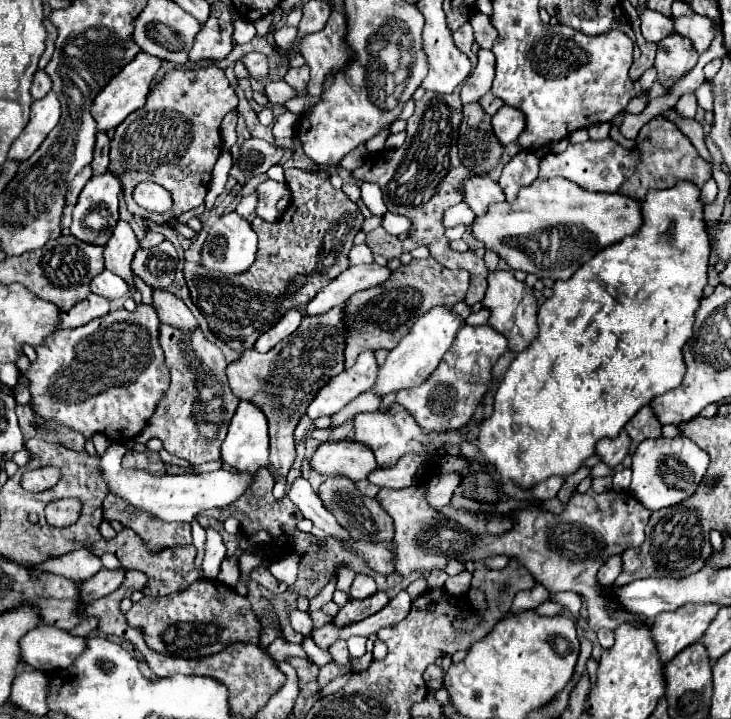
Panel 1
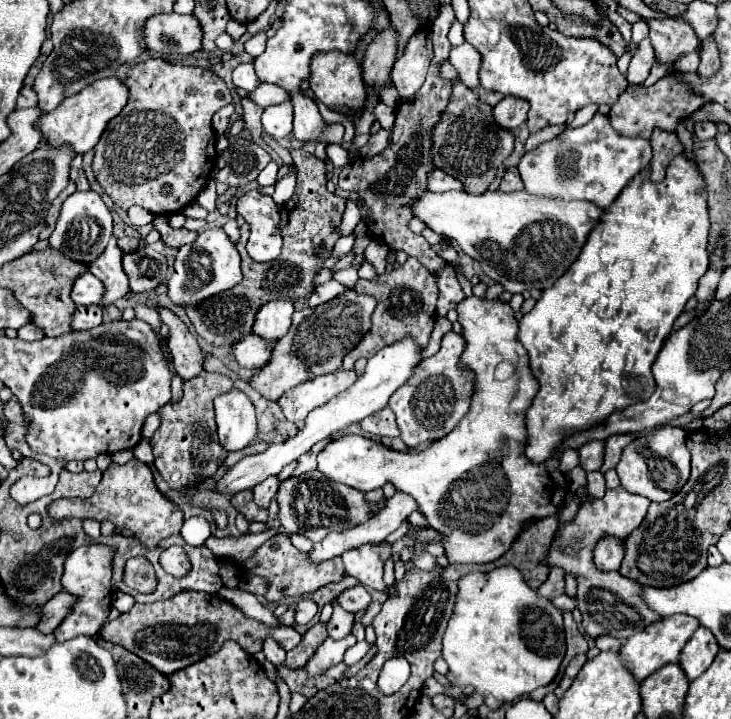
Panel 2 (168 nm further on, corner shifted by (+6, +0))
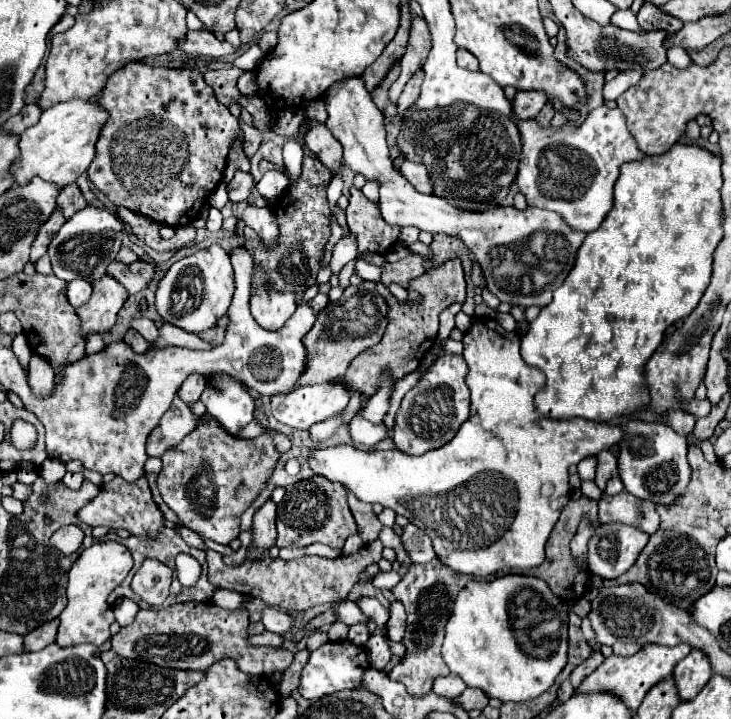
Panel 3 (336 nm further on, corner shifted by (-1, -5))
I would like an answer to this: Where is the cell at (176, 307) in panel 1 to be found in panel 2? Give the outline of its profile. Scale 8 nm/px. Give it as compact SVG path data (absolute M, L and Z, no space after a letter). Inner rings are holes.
M158 308L162 324L168 326L168 348L172 352L174 370L182 376L182 380L188 380L202 372L202 348L198 346L196 338L188 332L188 326L168 308Z

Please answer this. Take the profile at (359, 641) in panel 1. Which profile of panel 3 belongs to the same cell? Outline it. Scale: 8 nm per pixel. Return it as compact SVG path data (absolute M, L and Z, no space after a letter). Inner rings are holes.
M327 641L317 651L309 655L309 661L303 667L299 681L299 695L305 699L321 699L345 689L363 689L363 673L369 669L367 651L351 641Z

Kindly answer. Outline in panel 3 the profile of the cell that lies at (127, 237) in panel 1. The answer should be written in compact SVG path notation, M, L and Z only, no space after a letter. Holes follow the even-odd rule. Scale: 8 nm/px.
M107 275L93 283L93 293L83 307L77 307L75 313L81 321L79 335L87 339L91 333L105 333L115 325L117 313L123 307L127 293L117 281L111 281Z

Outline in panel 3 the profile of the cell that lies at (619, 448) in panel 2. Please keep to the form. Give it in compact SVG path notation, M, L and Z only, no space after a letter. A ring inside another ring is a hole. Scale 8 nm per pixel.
M601 451L597 455L597 475L595 475L595 483L601 491L605 491L605 483L617 475L617 457L611 451Z

